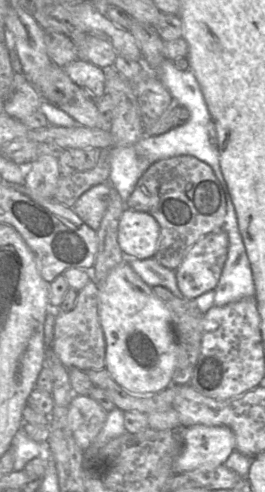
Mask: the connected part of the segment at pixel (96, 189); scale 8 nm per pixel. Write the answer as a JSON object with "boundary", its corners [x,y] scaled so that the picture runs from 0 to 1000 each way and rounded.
{"boundary":[[[411,370],[343,380],[317,390],[272,421],[306,447],[366,470],[411,415],[423,378]]]}

